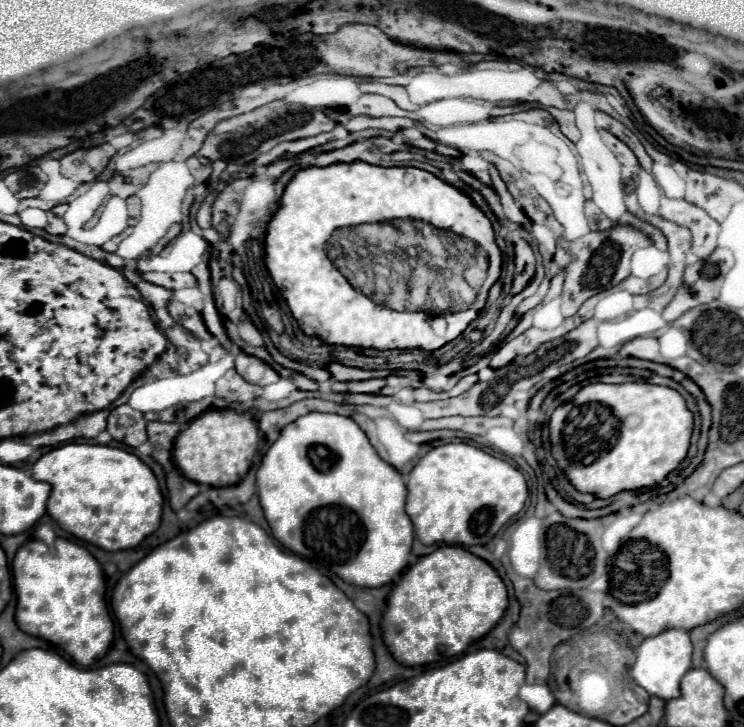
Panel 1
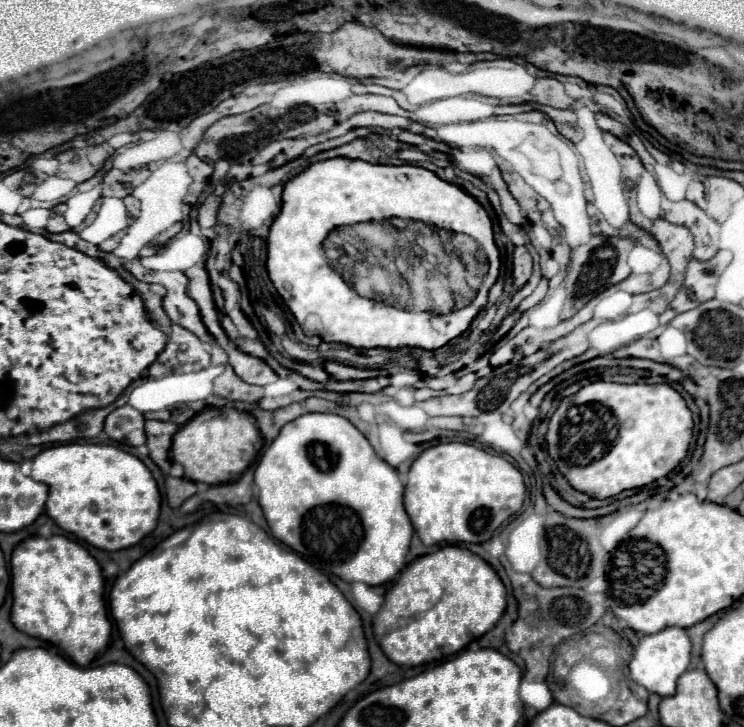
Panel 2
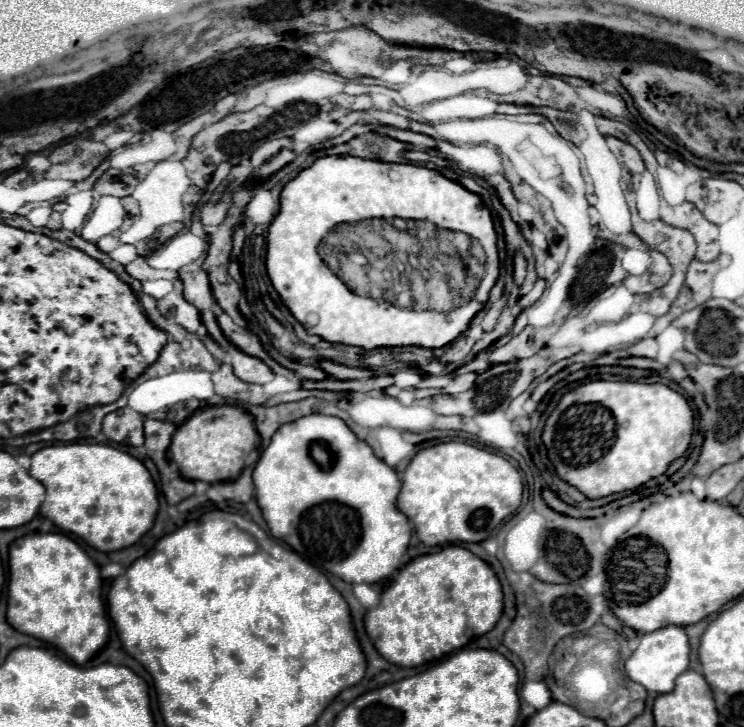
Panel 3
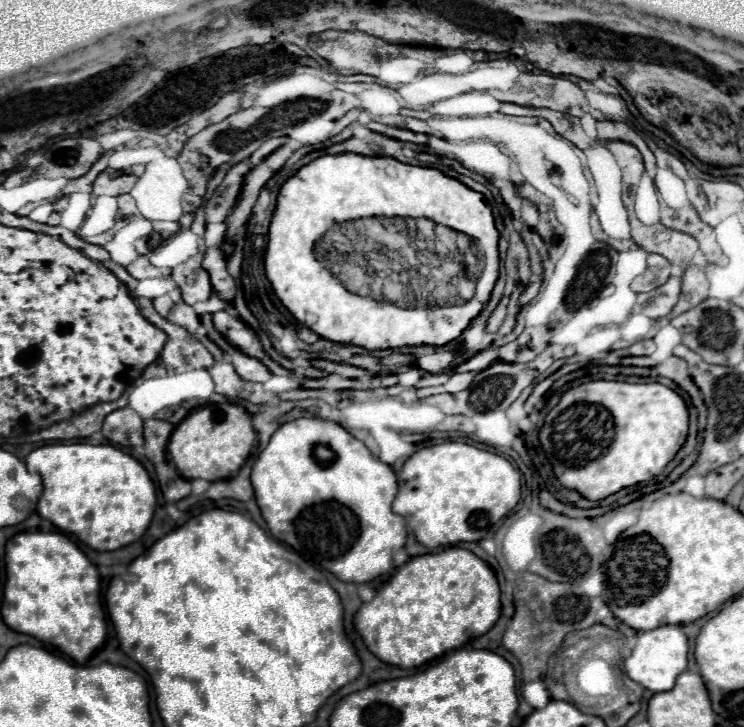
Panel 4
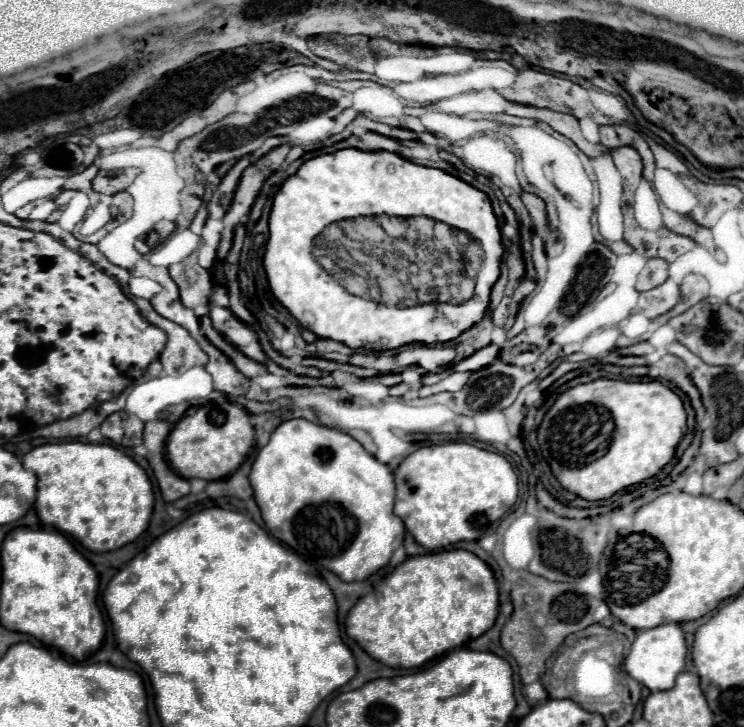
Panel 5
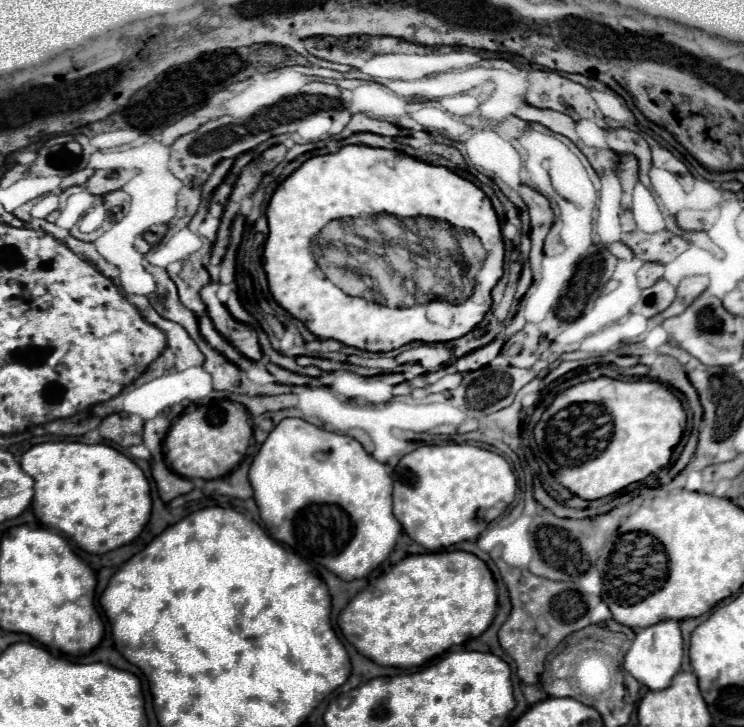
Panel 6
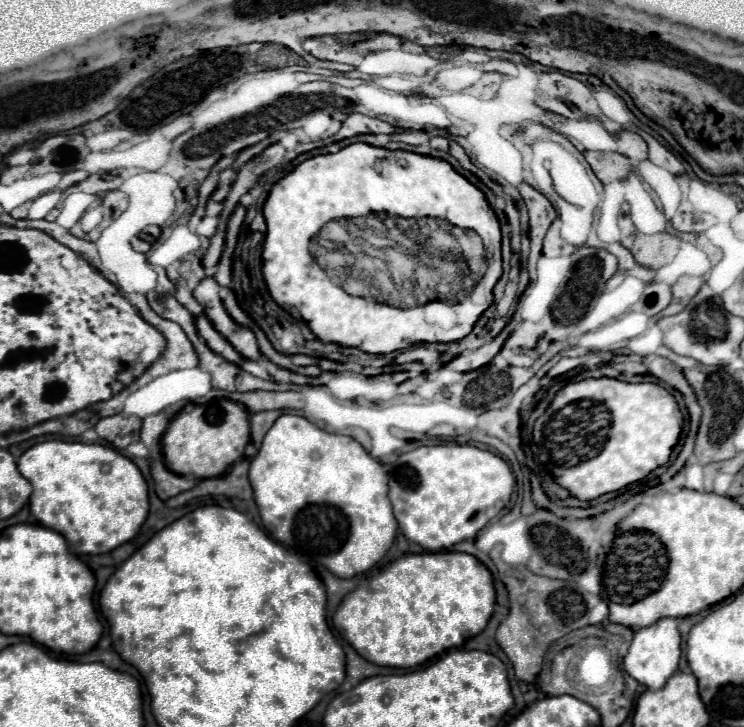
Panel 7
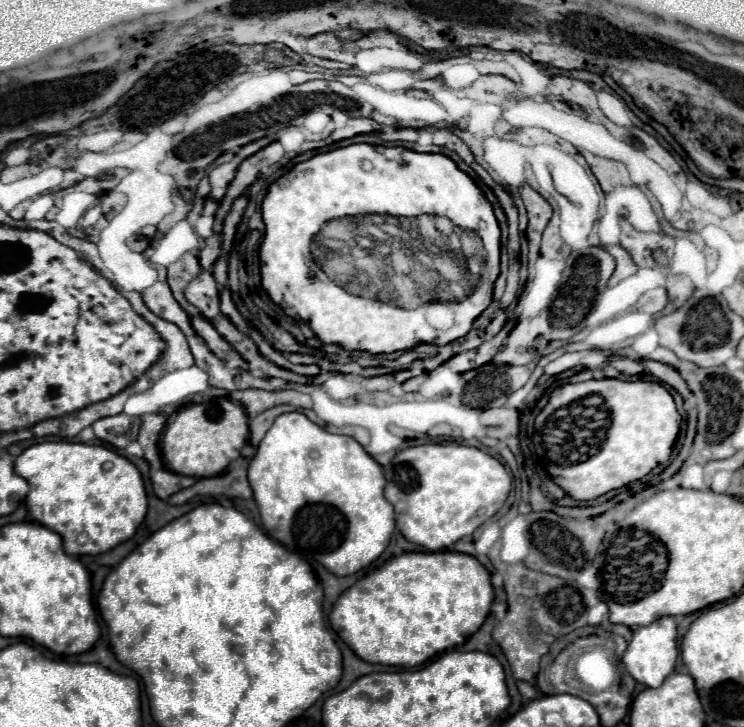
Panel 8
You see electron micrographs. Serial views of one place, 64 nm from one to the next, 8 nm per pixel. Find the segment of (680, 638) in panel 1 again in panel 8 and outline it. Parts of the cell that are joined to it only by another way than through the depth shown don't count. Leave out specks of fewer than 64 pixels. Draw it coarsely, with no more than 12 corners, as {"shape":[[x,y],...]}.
{"shape":[[676,620],[636,628],[622,656],[630,676],[658,688],[678,658]]}

